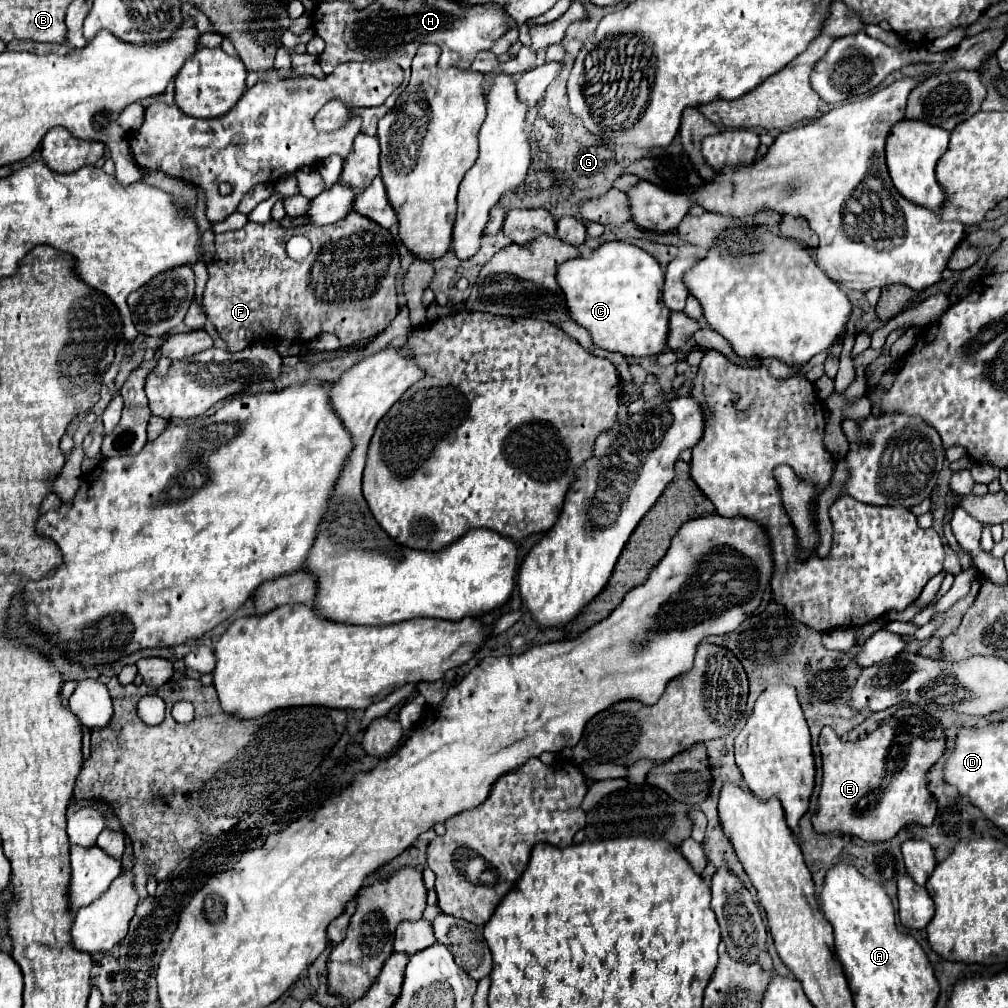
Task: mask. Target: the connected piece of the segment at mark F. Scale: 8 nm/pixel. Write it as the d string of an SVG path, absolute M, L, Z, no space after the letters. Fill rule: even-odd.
M356 211L332 225L308 223L296 229L286 229L276 221L264 225L250 221L238 231L216 235L216 255L208 269L202 305L220 337L226 341L228 351L240 351L260 339L272 341L286 337L292 341L310 341L320 333L334 333L340 345L348 347L362 339L372 339L398 315L398 273L400 253L392 233ZM298 233L312 241L312 253L304 261L292 261L286 255L286 241Z

